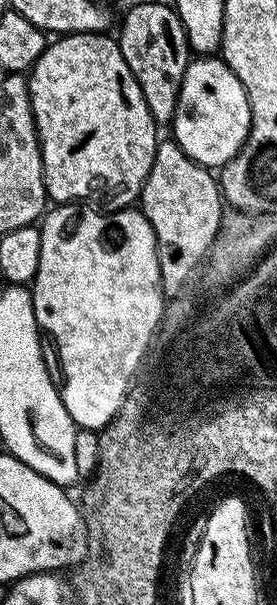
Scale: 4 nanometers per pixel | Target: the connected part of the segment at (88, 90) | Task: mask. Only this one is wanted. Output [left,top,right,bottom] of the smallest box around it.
[28,32,159,209]

